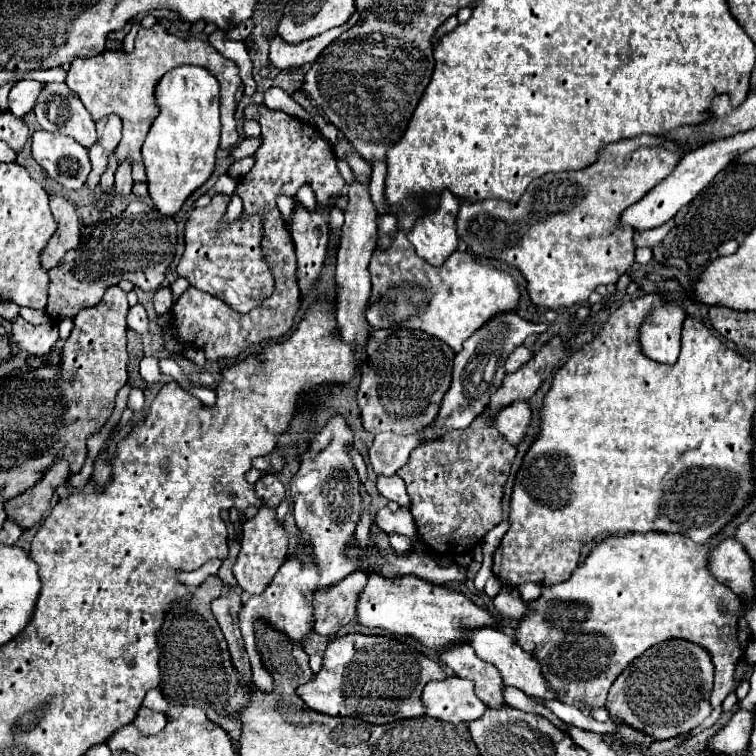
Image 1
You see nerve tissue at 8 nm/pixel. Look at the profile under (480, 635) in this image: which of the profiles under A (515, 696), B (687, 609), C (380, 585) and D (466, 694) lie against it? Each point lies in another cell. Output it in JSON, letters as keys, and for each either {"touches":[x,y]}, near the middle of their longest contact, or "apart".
{"A":{"touches":[518,689]},"B":{"touches":[537,662]},"C":{"touches":[482,625]},"D":"apart"}

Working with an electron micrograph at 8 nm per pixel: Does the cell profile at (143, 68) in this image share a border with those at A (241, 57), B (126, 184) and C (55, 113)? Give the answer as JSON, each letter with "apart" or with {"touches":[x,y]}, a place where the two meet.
{"A":{"touches":[227,58]},"B":{"touches":[131,168]},"C":{"touches":[81,101]}}

